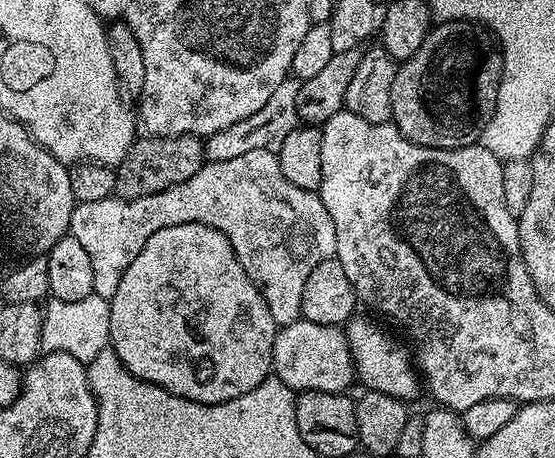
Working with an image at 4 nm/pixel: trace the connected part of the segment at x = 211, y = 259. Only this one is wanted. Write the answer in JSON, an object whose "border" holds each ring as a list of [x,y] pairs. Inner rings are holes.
{"border":[[[175,224],[171,228],[159,228],[159,232],[155,232],[151,240],[147,240],[147,244],[143,244],[139,256],[135,256],[131,264],[127,264],[127,272],[123,272],[119,280],[119,288],[115,288],[115,296],[109,299],[109,346],[117,353],[127,372],[175,396],[203,404],[235,400],[235,396],[243,396],[243,392],[251,392],[251,388],[259,385],[264,378],[270,377],[273,368],[273,345],[278,329],[277,321],[271,316],[271,308],[267,308],[267,300],[263,300],[251,276],[243,272],[243,264],[239,264],[235,256],[235,248],[231,248],[227,236],[223,236],[223,232],[207,224]]]}

